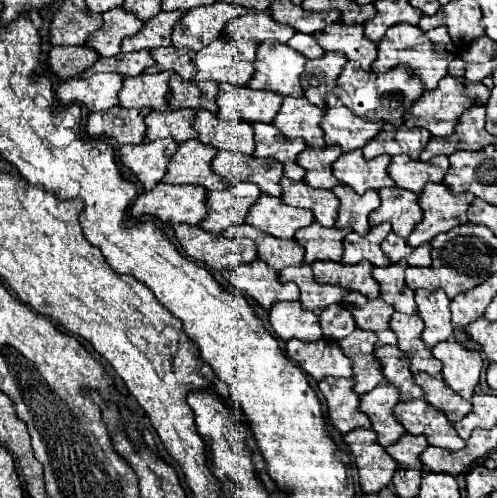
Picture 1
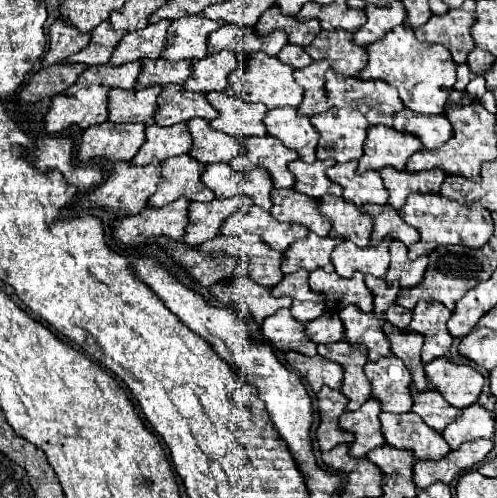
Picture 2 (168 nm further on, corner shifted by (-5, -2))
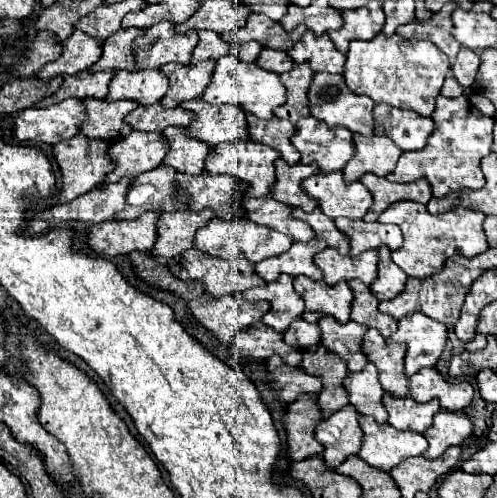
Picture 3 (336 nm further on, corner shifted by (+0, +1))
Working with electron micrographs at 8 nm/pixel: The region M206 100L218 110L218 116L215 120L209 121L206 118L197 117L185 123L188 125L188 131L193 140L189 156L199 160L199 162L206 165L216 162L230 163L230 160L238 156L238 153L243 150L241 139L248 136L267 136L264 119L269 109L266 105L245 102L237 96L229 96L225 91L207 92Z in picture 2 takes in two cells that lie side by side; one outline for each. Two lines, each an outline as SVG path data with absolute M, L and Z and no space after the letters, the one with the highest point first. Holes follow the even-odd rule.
M225 91L206 93L206 100L218 110L218 116L210 121L214 130L238 139L248 136L267 136L264 119L269 109L262 103L245 102Z
M192 118L185 124L188 125L193 140L189 156L199 162L206 165L216 162L230 163L243 150L241 139L214 130L206 118Z

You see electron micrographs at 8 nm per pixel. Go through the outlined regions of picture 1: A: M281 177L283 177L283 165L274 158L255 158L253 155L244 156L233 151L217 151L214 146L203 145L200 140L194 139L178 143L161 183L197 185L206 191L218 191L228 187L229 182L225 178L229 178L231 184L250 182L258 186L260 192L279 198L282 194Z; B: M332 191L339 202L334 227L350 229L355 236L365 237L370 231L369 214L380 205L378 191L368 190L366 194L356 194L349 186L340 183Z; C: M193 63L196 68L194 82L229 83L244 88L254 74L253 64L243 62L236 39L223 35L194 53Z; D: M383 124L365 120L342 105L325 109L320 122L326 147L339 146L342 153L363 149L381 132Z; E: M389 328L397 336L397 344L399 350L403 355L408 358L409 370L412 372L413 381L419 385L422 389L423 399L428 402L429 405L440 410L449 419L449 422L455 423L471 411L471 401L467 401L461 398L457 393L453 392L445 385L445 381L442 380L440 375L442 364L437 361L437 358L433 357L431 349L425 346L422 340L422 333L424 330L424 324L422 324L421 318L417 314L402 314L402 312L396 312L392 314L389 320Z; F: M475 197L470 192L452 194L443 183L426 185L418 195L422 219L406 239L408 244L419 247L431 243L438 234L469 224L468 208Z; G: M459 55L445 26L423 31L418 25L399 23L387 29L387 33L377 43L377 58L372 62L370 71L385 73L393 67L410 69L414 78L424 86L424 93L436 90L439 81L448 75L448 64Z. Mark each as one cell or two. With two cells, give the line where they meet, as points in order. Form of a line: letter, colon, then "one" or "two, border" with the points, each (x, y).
A: two, border (217, 151), (210, 160), (210, 168), (224, 179)
B: one
C: one
D: one
E: two, border (414, 374), (423, 371), (433, 376), (440, 376)
F: one
G: one

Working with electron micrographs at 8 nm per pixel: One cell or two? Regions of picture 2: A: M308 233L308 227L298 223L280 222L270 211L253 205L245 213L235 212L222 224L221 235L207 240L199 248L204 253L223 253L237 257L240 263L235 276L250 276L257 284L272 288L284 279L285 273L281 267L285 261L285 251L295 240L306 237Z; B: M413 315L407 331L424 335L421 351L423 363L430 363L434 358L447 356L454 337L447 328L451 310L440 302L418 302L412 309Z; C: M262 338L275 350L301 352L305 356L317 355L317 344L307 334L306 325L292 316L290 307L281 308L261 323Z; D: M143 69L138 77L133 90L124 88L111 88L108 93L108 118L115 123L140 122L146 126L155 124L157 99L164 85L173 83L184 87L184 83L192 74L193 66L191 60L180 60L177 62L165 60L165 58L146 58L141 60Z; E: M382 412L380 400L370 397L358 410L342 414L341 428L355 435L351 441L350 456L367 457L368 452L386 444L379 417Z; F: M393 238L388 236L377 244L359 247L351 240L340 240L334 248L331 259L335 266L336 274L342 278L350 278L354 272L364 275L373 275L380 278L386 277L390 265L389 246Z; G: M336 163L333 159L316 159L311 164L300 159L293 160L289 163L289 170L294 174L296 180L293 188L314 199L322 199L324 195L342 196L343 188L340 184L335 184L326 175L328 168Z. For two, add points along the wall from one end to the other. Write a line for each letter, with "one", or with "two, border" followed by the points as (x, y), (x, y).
A: two, border (221, 235), (254, 233), (275, 249), (284, 251)
B: one
C: one
D: two, border (162, 86), (150, 84), (147, 87), (133, 90)
E: one
F: one
G: one

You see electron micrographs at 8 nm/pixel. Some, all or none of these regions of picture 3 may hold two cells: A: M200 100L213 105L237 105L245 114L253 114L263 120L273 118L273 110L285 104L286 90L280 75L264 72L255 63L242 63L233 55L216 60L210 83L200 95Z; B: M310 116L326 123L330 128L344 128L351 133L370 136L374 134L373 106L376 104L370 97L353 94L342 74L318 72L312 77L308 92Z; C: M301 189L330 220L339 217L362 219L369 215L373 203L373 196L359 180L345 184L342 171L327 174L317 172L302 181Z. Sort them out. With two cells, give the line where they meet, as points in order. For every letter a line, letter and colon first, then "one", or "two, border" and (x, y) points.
A: one
B: one
C: one

